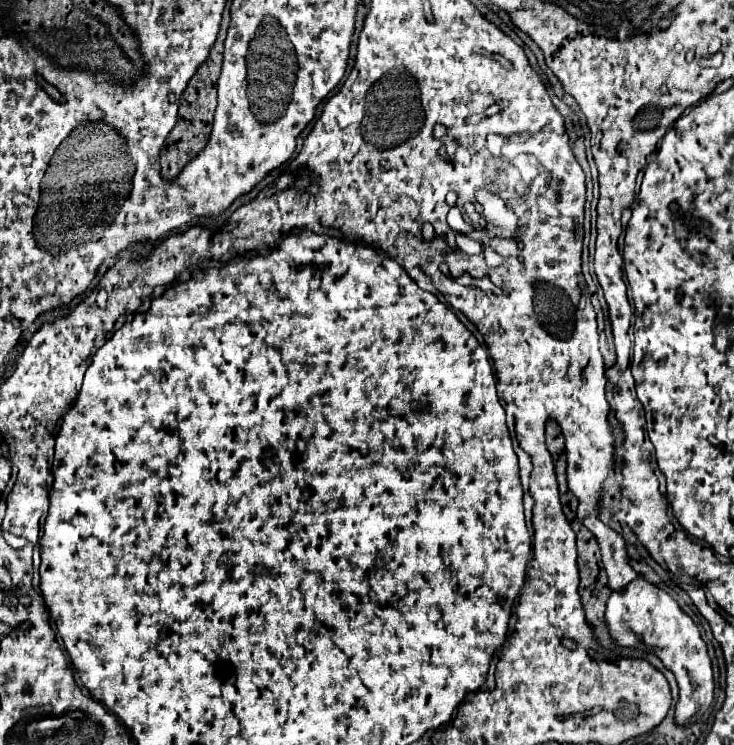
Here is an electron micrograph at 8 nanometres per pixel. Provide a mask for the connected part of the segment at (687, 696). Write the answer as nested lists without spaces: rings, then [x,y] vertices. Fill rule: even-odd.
[[[642,577],[630,581],[622,591],[614,591],[610,595],[606,609],[606,623],[610,635],[620,645],[636,647],[636,635],[638,635],[674,673],[680,687],[680,699],[674,707],[674,723],[678,727],[690,725],[692,723],[690,717],[702,715],[712,705],[714,679],[706,643],[702,641],[696,623],[680,609],[680,605],[664,589],[648,583]]]

